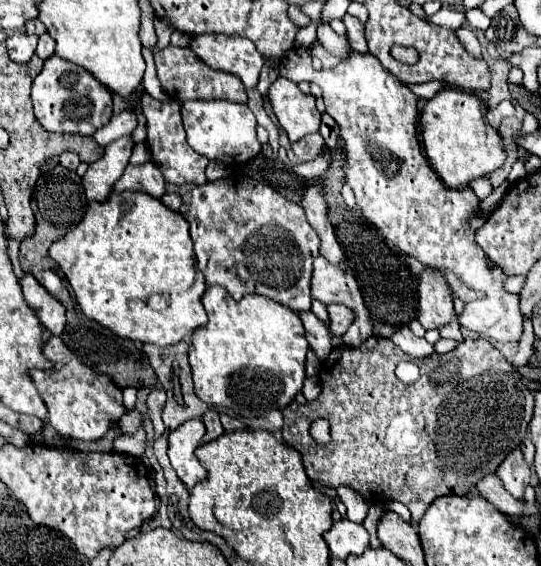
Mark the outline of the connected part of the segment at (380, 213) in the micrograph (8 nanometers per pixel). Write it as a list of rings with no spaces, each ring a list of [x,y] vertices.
[[[350,49],[346,57],[328,73],[318,73],[316,83],[322,89],[326,113],[330,113],[340,125],[340,141],[346,153],[344,167],[342,167],[344,181],[354,191],[362,215],[370,223],[374,223],[380,229],[380,233],[386,237],[386,241],[390,241],[402,253],[418,259],[426,267],[456,275],[468,289],[480,291],[484,297],[494,301],[494,319],[482,327],[472,327],[472,331],[480,335],[488,335],[496,341],[520,341],[522,335],[520,295],[508,293],[504,289],[508,275],[502,271],[500,265],[488,259],[484,249],[474,239],[476,231],[488,221],[490,211],[484,211],[480,207],[480,199],[470,187],[462,187],[462,189],[446,187],[440,181],[438,173],[434,173],[430,163],[426,163],[426,157],[418,141],[418,125],[416,125],[418,97],[406,85],[402,85],[390,71],[386,71],[374,55],[358,53],[356,49]]]

